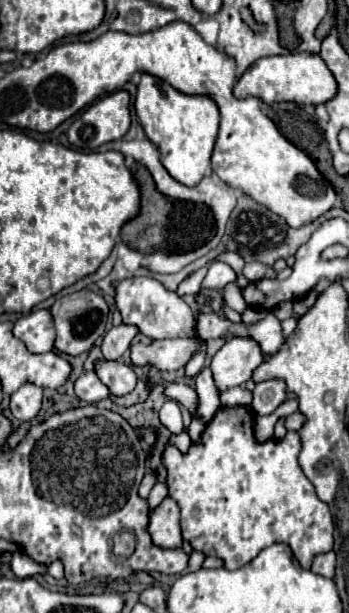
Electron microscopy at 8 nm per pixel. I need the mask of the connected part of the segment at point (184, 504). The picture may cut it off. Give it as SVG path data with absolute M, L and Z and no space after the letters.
M220 407L210 423L206 423L200 441L192 443L188 453L180 453L174 443L168 443L162 453L166 467L168 495L178 503L184 539L200 553L224 559L228 569L240 569L250 563L266 545L286 543L304 569L310 569L312 559L320 553L332 551L332 515L324 501L318 499L314 485L306 479L298 465L302 451L298 431L288 431L280 441L256 441L254 437L256 413L252 407Z

